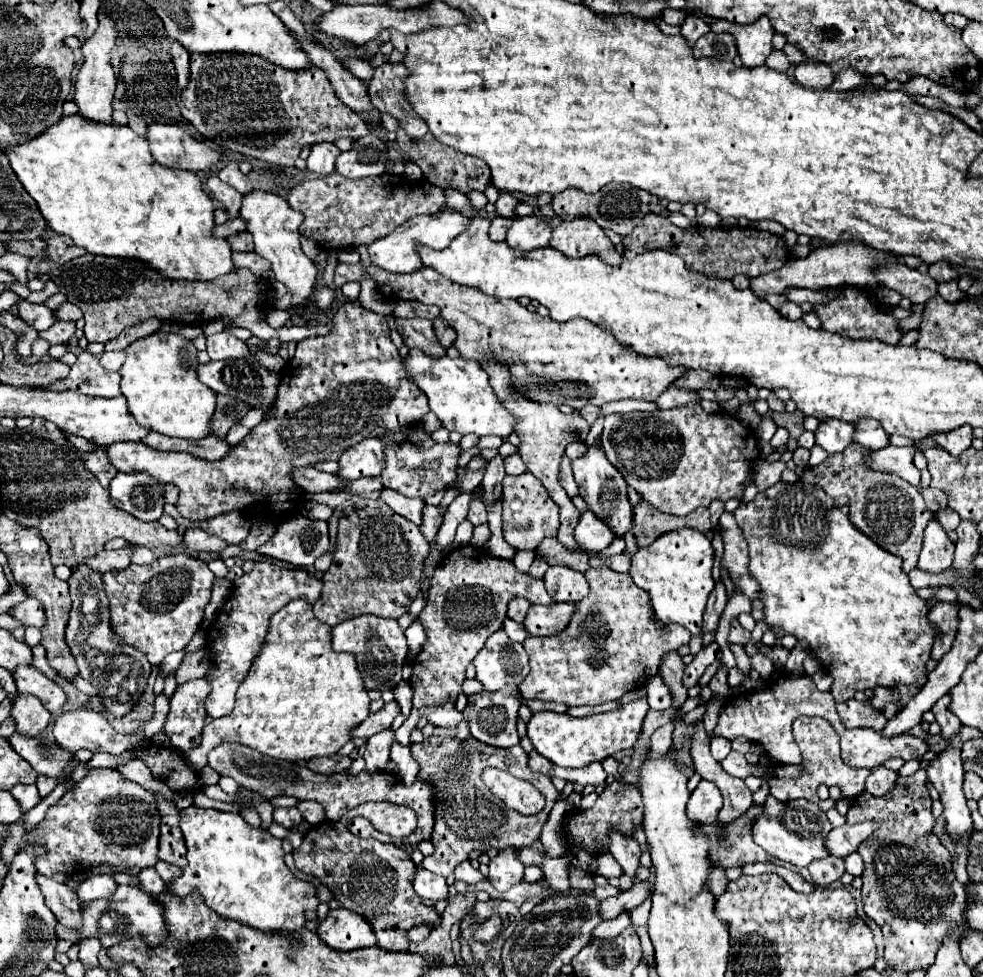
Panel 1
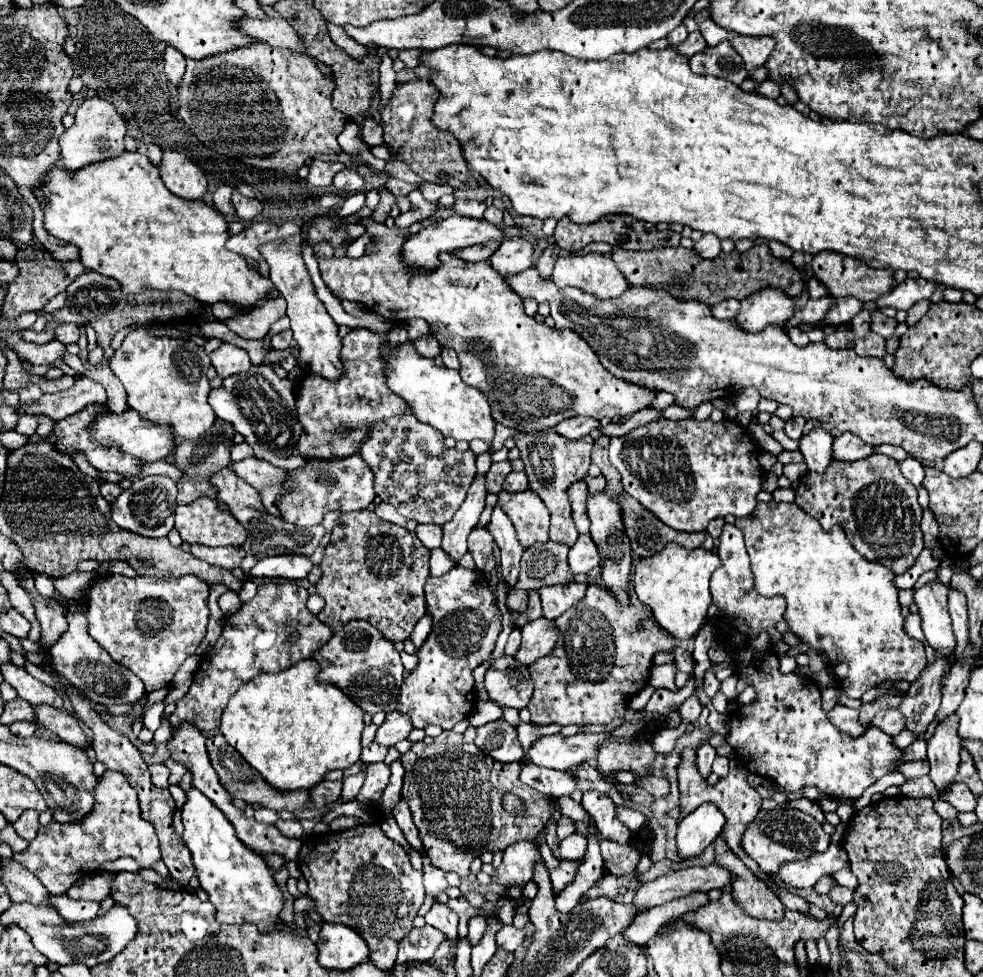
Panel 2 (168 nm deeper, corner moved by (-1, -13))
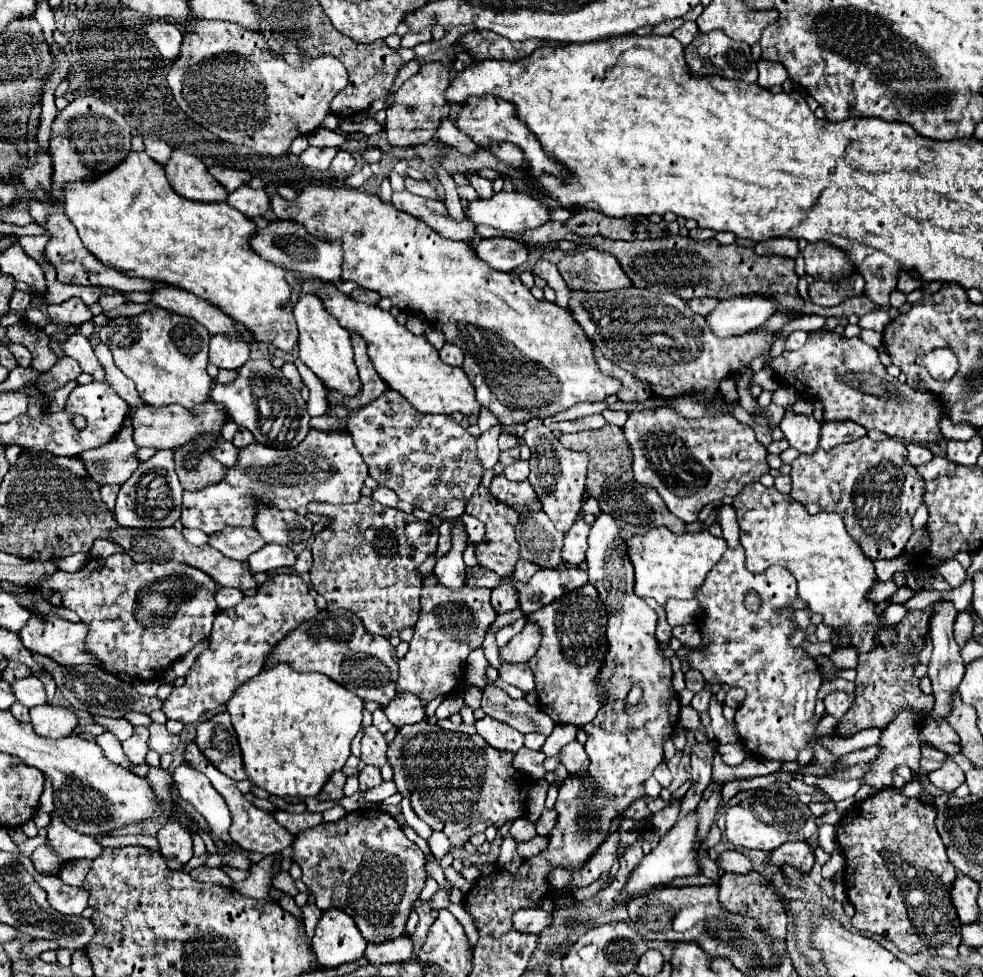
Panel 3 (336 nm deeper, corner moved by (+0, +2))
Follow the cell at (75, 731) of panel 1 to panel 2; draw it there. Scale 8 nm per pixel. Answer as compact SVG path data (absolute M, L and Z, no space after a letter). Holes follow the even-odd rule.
M38 706L36 708L36 722L40 726L52 730L66 744L72 744L72 746L82 748L82 750L90 748L88 736L80 728L78 720L72 714L64 712L64 710L56 710L52 706Z

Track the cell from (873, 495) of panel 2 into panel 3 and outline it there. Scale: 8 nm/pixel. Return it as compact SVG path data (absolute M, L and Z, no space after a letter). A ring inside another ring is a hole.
M861 437L853 443L837 445L829 453L799 455L791 467L793 489L789 495L803 503L811 515L819 511L839 513L847 533L869 559L893 559L903 553L911 537L911 517L923 503L925 493L925 481L907 461L905 443Z

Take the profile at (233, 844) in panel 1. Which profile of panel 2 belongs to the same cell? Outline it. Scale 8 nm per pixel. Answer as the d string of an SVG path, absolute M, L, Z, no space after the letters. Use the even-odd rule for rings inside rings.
M190 788L186 794L188 800L182 808L184 832L180 838L192 854L200 888L218 910L218 922L250 922L264 934L272 932L280 924L280 912L284 910L284 892L274 880L274 870L266 864L264 856L250 852L246 844L236 838L234 826L226 820L226 816L222 816L222 810L214 808L214 804L202 796L202 792Z

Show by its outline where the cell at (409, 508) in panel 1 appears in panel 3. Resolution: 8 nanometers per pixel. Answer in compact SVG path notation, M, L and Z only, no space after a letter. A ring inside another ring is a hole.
M377 487L375 491L373 491L373 495L371 495L375 501L379 501L381 505L389 505L389 507L399 507L399 509L405 509L407 513L411 513L413 511L413 507L411 505L405 505L405 503L401 503L399 501L399 497L393 493L393 491L389 491L389 487Z

